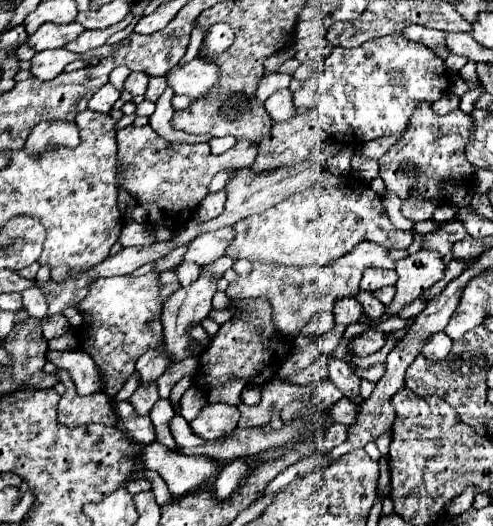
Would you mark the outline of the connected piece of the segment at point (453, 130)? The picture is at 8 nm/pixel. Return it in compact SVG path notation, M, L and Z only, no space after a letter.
M420 104L416 112L412 114L412 120L408 128L402 132L402 138L398 144L394 144L382 158L380 158L380 178L384 180L384 186L398 194L398 198L404 200L412 188L420 190L424 200L436 198L440 204L446 202L446 198L440 194L440 182L442 180L456 180L456 182L468 182L476 168L468 164L464 146L470 136L470 126L474 118L464 114L460 108L446 114L436 116L430 108L430 104Z

